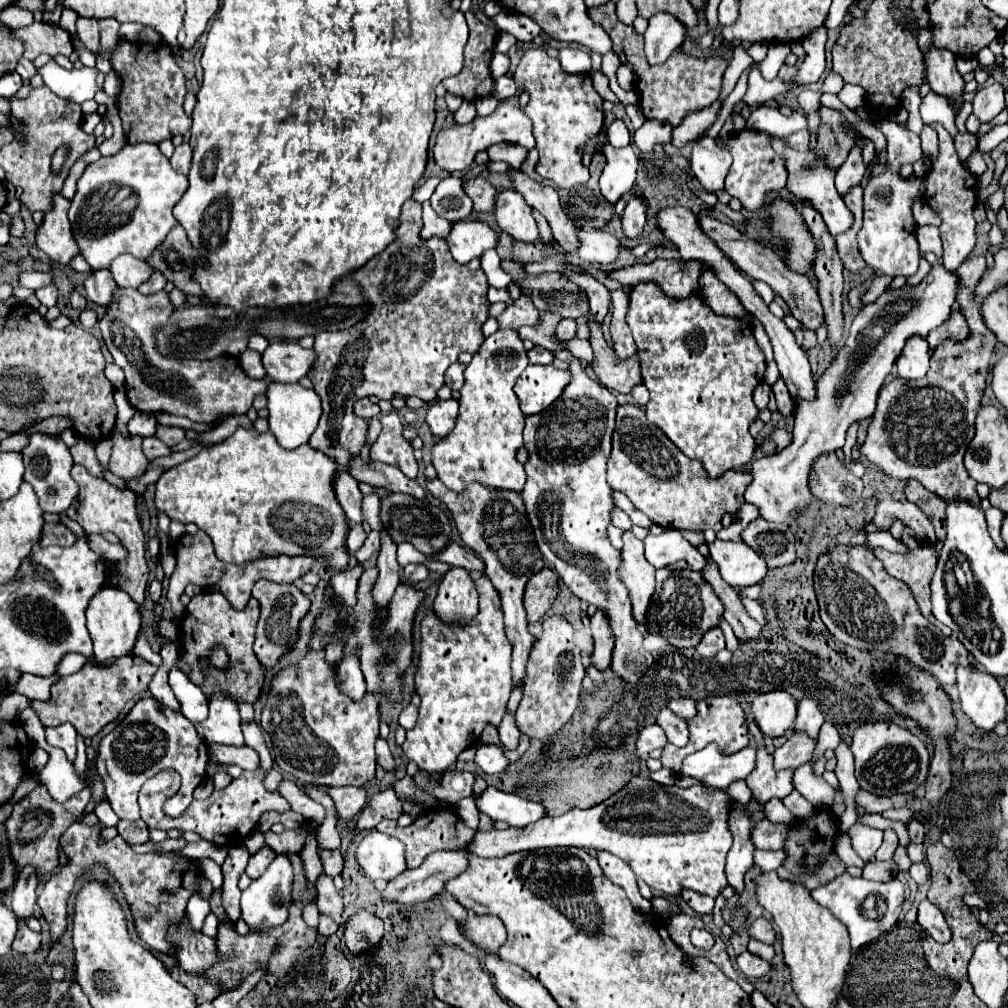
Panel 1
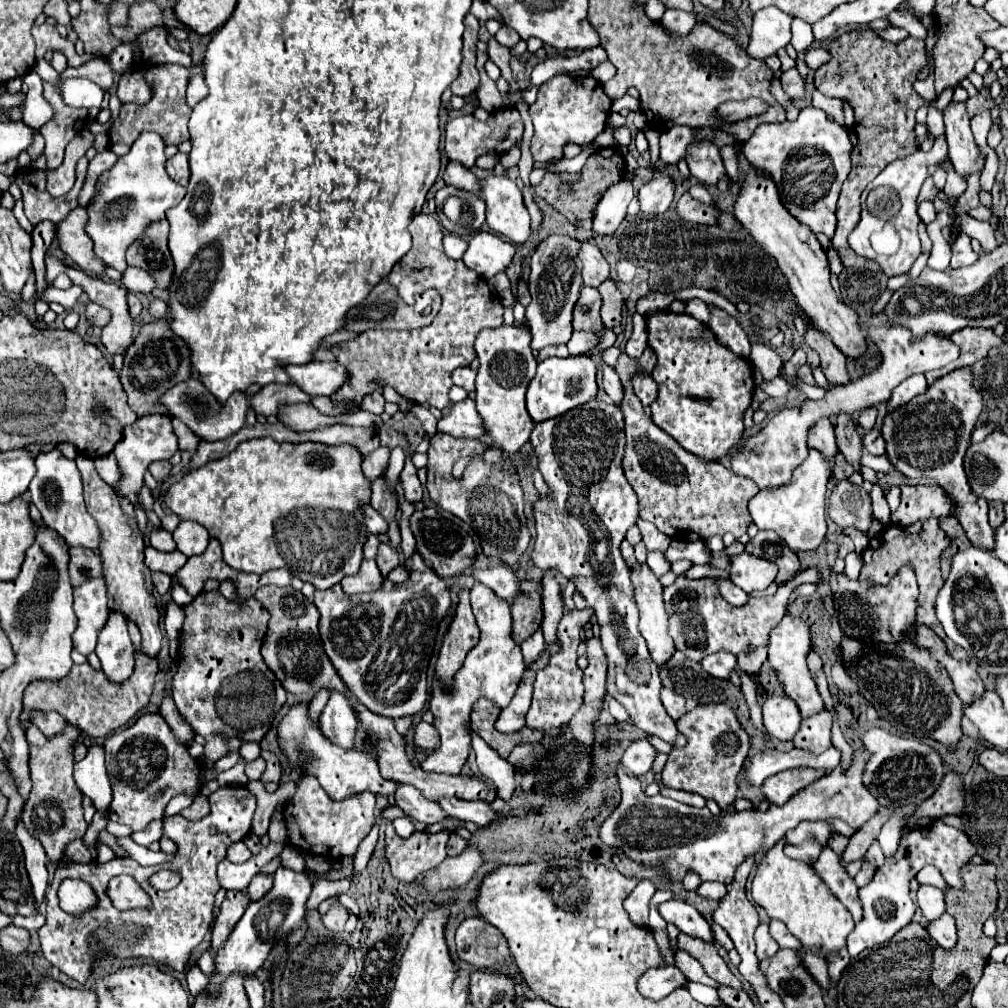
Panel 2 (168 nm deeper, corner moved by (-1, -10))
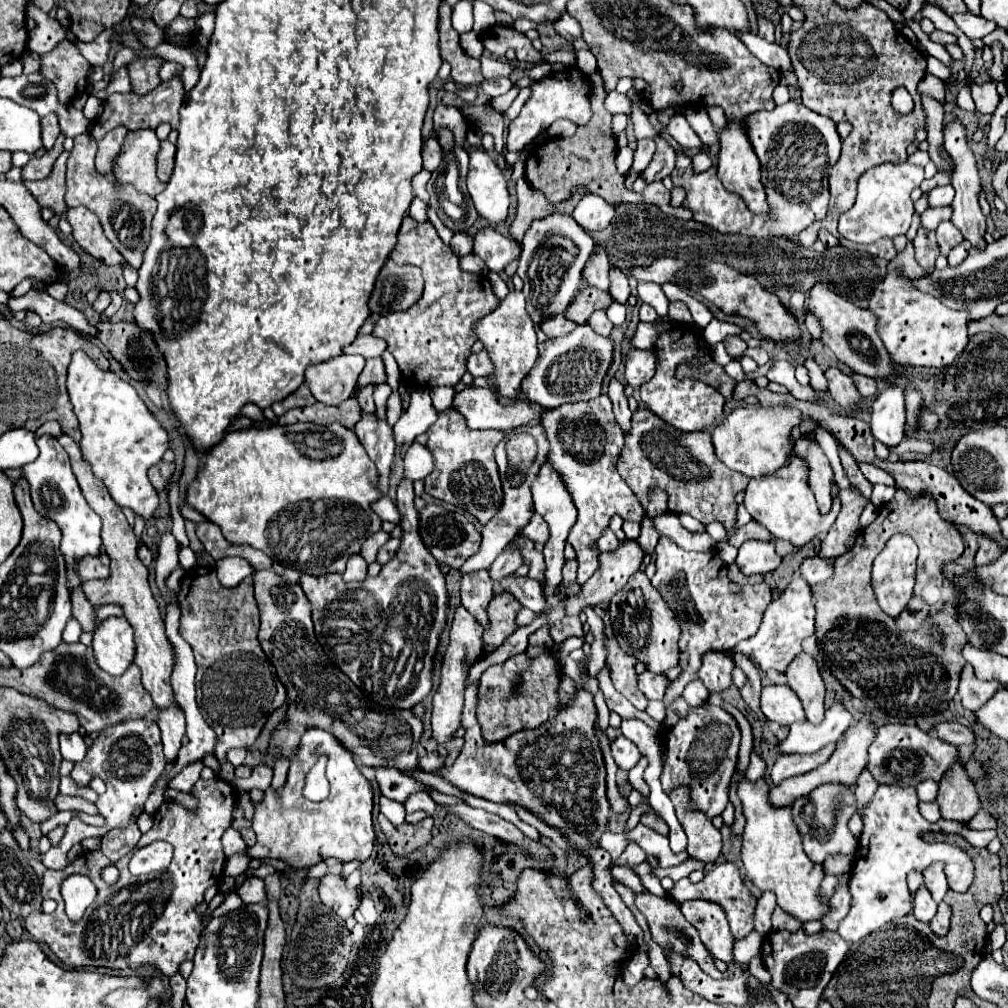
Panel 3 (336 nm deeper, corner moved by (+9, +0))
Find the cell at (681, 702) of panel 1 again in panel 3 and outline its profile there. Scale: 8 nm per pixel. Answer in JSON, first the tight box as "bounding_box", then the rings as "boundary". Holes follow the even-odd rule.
{"bounding_box":[638,670,670,700],"boundary":[[[648,670],[638,676],[638,688],[646,694],[648,700],[662,700],[668,682],[670,680],[664,674],[654,674]]]}

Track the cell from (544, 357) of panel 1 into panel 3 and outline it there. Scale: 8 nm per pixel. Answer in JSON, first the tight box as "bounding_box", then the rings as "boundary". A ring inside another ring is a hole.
{"bounding_box":[540,316,576,338],"boundary":[[[558,316],[558,320],[548,320],[540,326],[540,330],[548,336],[548,338],[560,338],[566,336],[568,332],[572,332],[576,328],[576,324],[572,320],[566,320],[564,316]]]}

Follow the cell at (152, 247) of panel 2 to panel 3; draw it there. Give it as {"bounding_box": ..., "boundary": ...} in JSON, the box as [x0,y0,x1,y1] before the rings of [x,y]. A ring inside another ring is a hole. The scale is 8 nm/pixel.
{"bounding_box":[66,134,156,268],"boundary":[[[90,134],[74,138],[74,148],[70,152],[66,172],[66,186],[68,186],[66,204],[68,208],[86,206],[88,210],[92,210],[100,218],[104,234],[114,244],[114,248],[124,256],[124,260],[132,268],[140,268],[146,244],[150,244],[150,222],[156,212],[156,200],[146,194],[134,192],[134,188],[114,192],[114,176],[110,172],[96,174],[94,156],[96,156],[96,140]]]}

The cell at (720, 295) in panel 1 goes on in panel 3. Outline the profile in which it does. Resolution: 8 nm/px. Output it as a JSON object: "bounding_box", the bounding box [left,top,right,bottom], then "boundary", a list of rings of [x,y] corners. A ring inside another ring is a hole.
{"bounding_box":[724,336,746,358],"boundary":[[[726,336],[724,340],[724,346],[726,346],[726,352],[734,358],[734,356],[740,356],[744,350],[746,350],[746,342],[740,338],[740,336]]]}

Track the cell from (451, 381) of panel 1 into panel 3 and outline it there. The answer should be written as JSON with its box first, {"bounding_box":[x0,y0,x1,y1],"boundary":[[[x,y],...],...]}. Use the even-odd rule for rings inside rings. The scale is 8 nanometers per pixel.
{"bounding_box":[466,352,490,378],"boundary":[[[478,352],[478,354],[470,354],[466,360],[466,372],[472,374],[474,378],[478,376],[486,376],[490,374],[490,360],[486,356],[486,352]]]}

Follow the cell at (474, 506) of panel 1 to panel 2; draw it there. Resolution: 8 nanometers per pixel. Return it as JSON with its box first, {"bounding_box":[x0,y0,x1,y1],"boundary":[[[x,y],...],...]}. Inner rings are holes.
{"bounding_box":[426,432,530,570],"boundary":[[[436,432],[436,436],[430,438],[428,448],[426,488],[436,506],[456,514],[476,530],[486,556],[496,556],[514,570],[518,570],[530,542],[520,478],[516,474],[506,472],[508,466],[488,466],[486,462],[482,462],[480,454],[484,454],[484,446],[486,442],[480,440],[452,438],[444,432]],[[464,456],[470,456],[472,462],[468,464],[468,470],[464,470],[460,482],[456,482],[456,478],[452,478],[452,466]]]}

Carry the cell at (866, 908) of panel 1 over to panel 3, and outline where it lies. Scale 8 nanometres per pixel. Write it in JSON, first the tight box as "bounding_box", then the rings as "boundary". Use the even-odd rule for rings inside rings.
{"bounding_box":[838,786,996,942],"boundary":[[[878,786],[872,802],[866,806],[864,810],[864,830],[862,836],[858,840],[858,852],[856,856],[860,856],[854,864],[852,870],[852,878],[850,878],[850,892],[852,892],[852,908],[848,912],[848,916],[840,922],[838,926],[838,934],[846,940],[846,942],[858,942],[860,938],[868,936],[870,932],[882,928],[884,924],[888,924],[894,918],[902,918],[912,910],[912,894],[906,886],[906,874],[910,870],[924,870],[930,862],[943,862],[946,865],[944,872],[948,876],[948,884],[954,892],[966,892],[968,884],[972,884],[974,880],[974,868],[972,868],[972,860],[968,854],[964,854],[960,848],[952,846],[952,844],[928,844],[922,840],[922,834],[928,830],[942,830],[946,834],[958,834],[964,840],[968,840],[972,846],[984,848],[988,846],[988,842],[996,836],[994,830],[968,830],[964,828],[960,822],[954,820],[944,820],[940,818],[938,822],[928,822],[926,818],[920,816],[918,812],[918,798],[916,798],[916,788],[894,788],[894,786]]]}

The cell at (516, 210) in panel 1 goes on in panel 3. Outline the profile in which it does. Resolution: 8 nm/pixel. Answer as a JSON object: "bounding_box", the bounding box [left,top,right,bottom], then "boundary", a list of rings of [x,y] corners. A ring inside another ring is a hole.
{"bounding_box":[468,150,510,224],"boundary":[[[484,150],[470,152],[468,194],[478,214],[490,224],[506,222],[510,212],[510,194],[506,180],[502,170]]]}

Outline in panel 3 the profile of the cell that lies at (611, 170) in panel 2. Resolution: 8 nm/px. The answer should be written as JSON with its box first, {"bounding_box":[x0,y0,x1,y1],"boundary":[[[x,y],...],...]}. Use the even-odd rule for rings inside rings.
{"bounding_box":[526,88,692,218],"boundary":[[[594,88],[594,96],[590,98],[594,116],[586,126],[580,126],[576,134],[570,138],[546,138],[540,146],[530,150],[526,160],[526,180],[530,182],[530,186],[542,190],[552,204],[568,200],[578,188],[586,188],[590,193],[604,198],[609,204],[648,202],[660,206],[662,212],[670,216],[692,218],[692,212],[688,208],[684,206],[674,208],[670,204],[670,190],[666,190],[662,182],[652,182],[640,193],[628,191],[624,184],[624,176],[618,174],[614,164],[618,144],[610,132],[612,114],[606,112],[604,98],[606,98],[604,88]]]}

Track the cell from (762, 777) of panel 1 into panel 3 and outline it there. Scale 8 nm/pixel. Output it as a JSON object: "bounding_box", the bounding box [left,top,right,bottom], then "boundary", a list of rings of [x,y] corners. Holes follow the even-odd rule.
{"bounding_box":[770,744,834,786],"boundary":[[[828,744],[826,748],[806,754],[806,756],[778,756],[774,766],[770,768],[770,780],[774,786],[778,786],[782,780],[810,772],[812,768],[818,768],[830,758],[830,752],[834,750],[834,744]]]}

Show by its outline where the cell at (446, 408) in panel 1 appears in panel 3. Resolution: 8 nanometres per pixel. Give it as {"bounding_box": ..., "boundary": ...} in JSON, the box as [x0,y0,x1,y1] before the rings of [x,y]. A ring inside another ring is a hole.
{"bounding_box":[452,386,544,430],"boundary":[[[466,386],[464,390],[456,392],[452,408],[464,416],[468,428],[472,430],[512,430],[538,420],[538,416],[544,412],[544,408],[520,400],[518,404],[498,404],[498,400],[490,396],[488,388],[476,386]]]}

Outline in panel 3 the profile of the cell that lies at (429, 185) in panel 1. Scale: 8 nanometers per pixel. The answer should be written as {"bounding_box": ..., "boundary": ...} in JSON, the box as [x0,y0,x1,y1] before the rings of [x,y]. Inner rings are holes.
{"bounding_box":[408,198,428,222],"boundary":[[[416,198],[416,200],[412,202],[408,214],[410,214],[414,220],[418,220],[418,222],[426,222],[426,220],[428,220],[428,216],[426,216],[426,204],[424,204],[420,198]]]}

